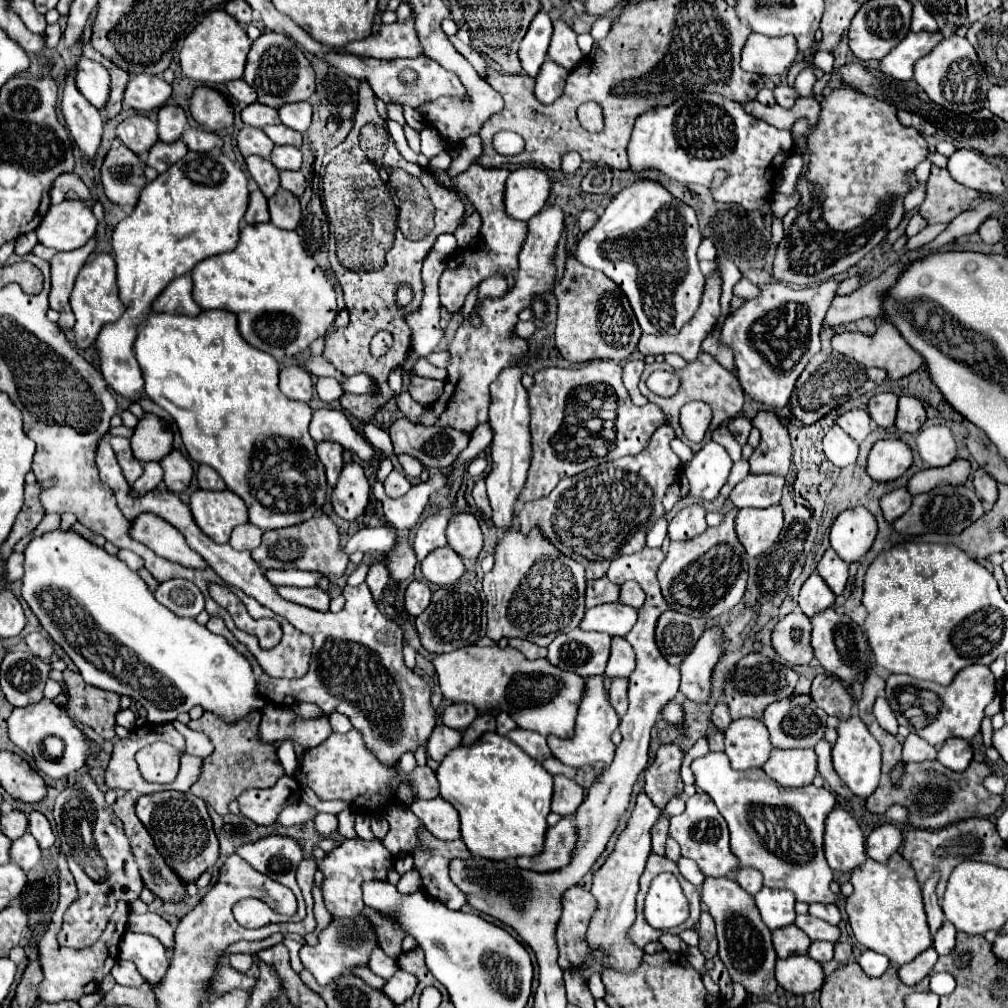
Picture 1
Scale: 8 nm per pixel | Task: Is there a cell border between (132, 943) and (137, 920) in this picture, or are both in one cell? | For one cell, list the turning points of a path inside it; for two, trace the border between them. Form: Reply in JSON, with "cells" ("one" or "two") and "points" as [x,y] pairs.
{"cells":"two","points":[[129,928],[131,929],[131,932],[145,933],[150,934],[151,936],[156,936],[165,945],[165,948],[167,948],[169,954]]}

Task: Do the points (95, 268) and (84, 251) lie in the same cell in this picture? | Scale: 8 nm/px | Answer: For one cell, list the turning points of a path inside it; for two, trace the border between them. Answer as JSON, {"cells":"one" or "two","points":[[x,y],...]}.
{"cells":"two","points":[[73,329],[76,318],[70,305],[70,295],[73,291],[77,274],[79,274],[86,261],[93,255]]}

